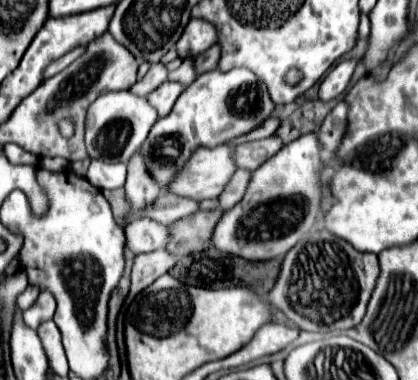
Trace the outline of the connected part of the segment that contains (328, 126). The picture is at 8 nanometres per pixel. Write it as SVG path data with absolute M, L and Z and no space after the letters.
M338 102L332 108L332 112L324 118L318 130L322 152L332 152L332 148L336 148L338 142L342 140L340 136L344 136L344 130L346 130L346 112L348 112L348 106L344 102Z

